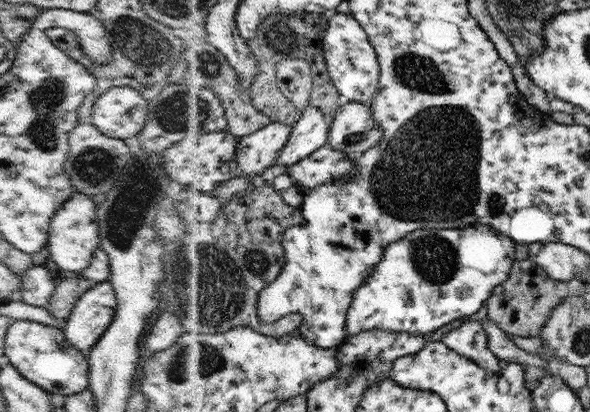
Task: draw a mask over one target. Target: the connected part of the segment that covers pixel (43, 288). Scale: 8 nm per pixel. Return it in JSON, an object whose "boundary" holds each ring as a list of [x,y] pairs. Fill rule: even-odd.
{"boundary":[[[44,264],[29,268],[20,278],[22,301],[33,306],[46,307],[56,286],[51,272]]]}

